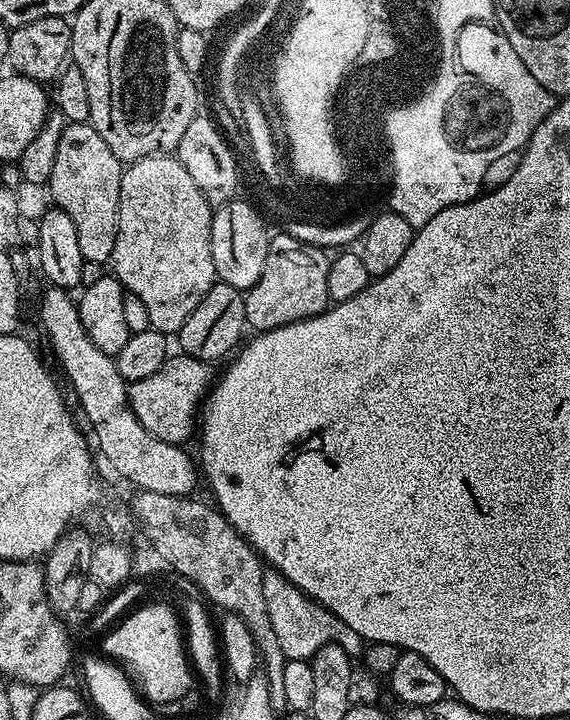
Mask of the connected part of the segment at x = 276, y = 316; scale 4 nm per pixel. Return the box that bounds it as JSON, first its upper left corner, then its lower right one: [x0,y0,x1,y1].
[246,234,329,333]

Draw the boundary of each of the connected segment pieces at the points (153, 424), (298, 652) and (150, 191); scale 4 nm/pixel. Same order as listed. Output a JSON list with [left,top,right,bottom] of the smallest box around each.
[[128,355,213,445],[262,570,366,661],[110,155,217,333]]

